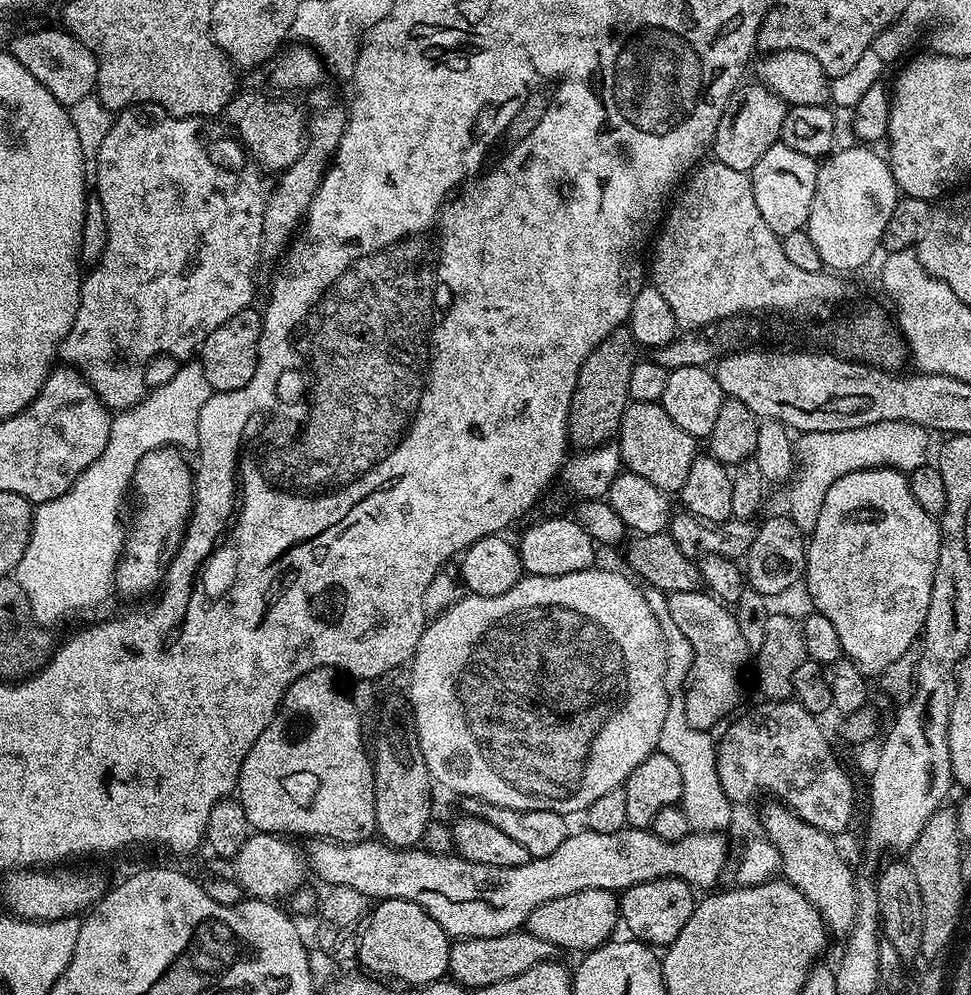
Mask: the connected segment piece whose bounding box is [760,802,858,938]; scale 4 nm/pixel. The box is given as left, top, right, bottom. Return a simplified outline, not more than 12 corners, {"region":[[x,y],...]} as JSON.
{"region":[[768,802],[763,839],[833,937],[854,926],[858,880],[831,835]]}

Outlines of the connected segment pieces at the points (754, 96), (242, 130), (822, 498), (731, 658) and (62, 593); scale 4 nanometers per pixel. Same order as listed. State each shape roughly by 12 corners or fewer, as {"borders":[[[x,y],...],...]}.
{"borders":[[[741,83],[718,122],[715,163],[751,173],[789,105]],[[237,91],[226,117],[261,169],[294,166],[308,120],[287,95]],[[905,420],[802,432],[786,515],[811,534],[838,478],[929,463]],[[711,593],[671,617],[692,648],[686,720],[711,731],[740,702],[752,646]],[[199,362],[112,417],[33,511],[14,578],[38,623],[113,595],[138,462],[196,444]]]}

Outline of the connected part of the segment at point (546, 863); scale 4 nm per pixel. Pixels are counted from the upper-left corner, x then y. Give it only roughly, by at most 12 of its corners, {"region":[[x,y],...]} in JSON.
{"region":[[573,831],[522,866],[307,841],[325,885],[409,900],[449,937],[523,929],[542,902],[673,876],[711,889],[718,832]]}

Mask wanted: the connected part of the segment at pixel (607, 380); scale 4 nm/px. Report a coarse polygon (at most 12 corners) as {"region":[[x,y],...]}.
{"region":[[626,326],[582,362],[568,415],[577,449],[619,433],[638,345]]}

